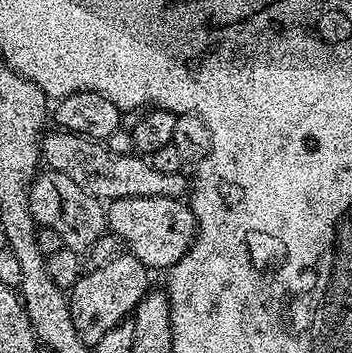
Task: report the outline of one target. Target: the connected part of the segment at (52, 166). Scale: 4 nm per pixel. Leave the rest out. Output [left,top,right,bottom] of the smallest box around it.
[41,129,191,201]

